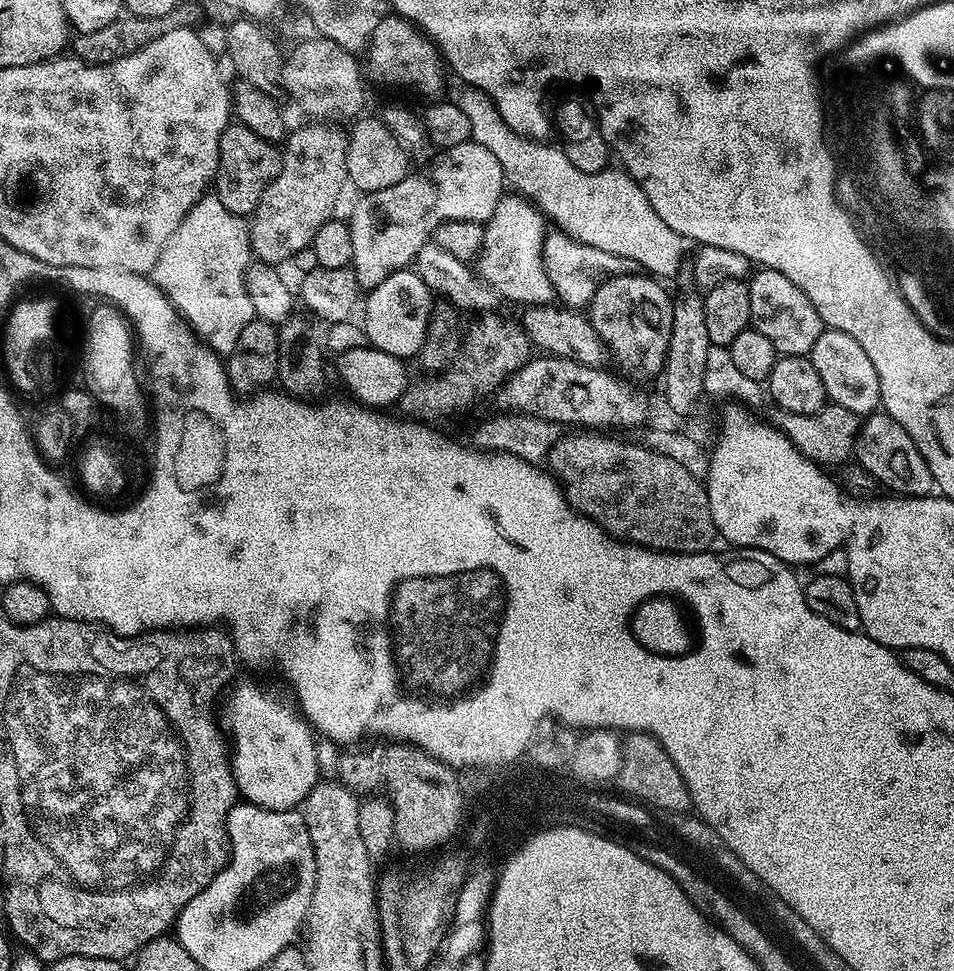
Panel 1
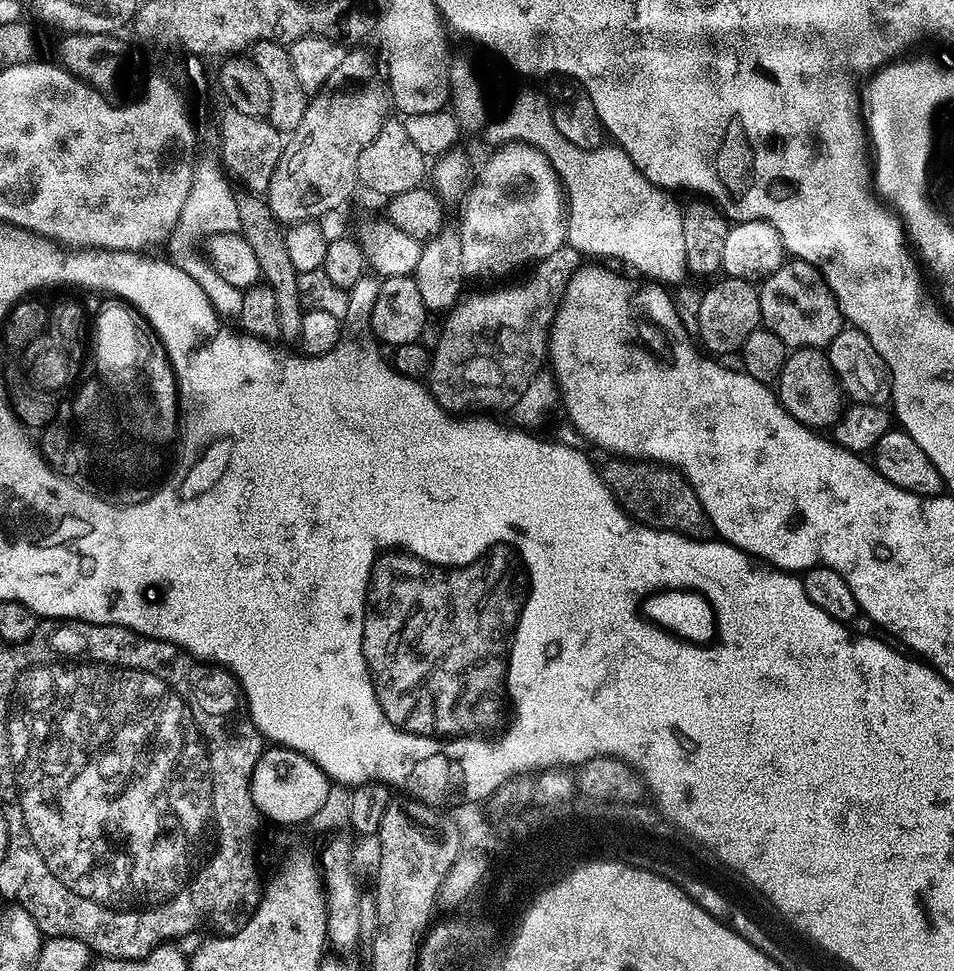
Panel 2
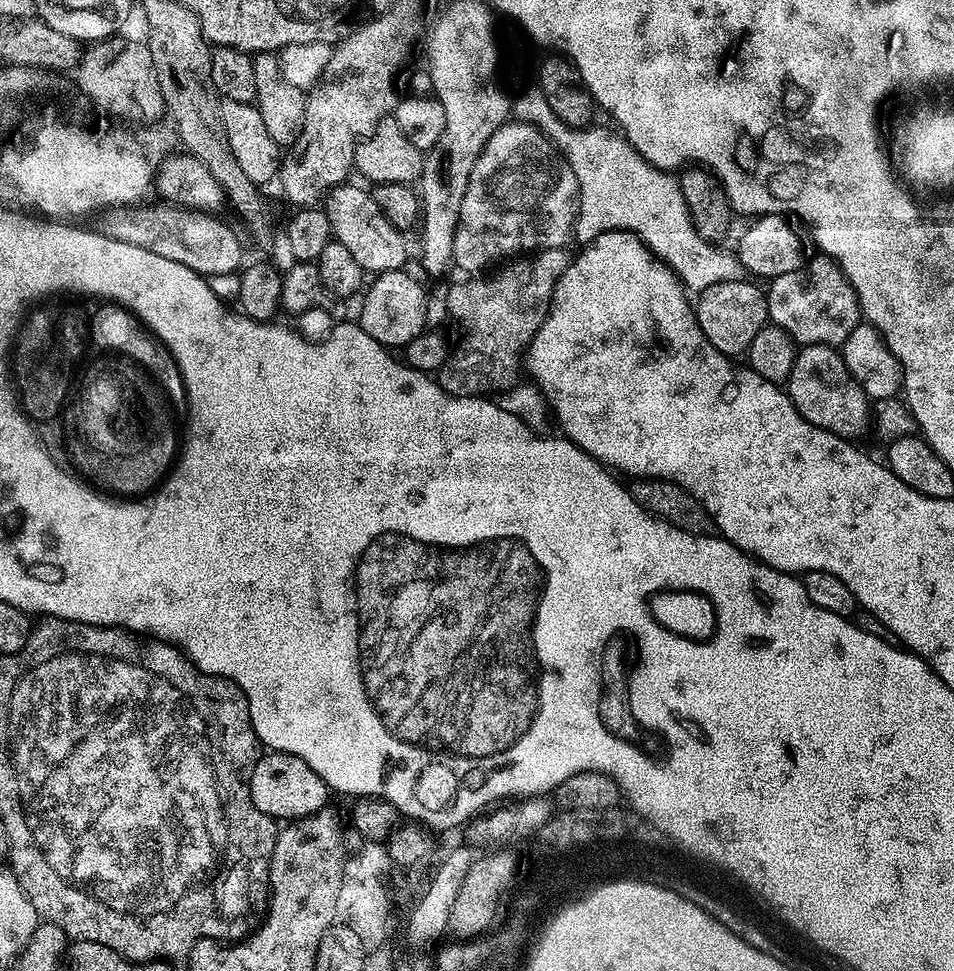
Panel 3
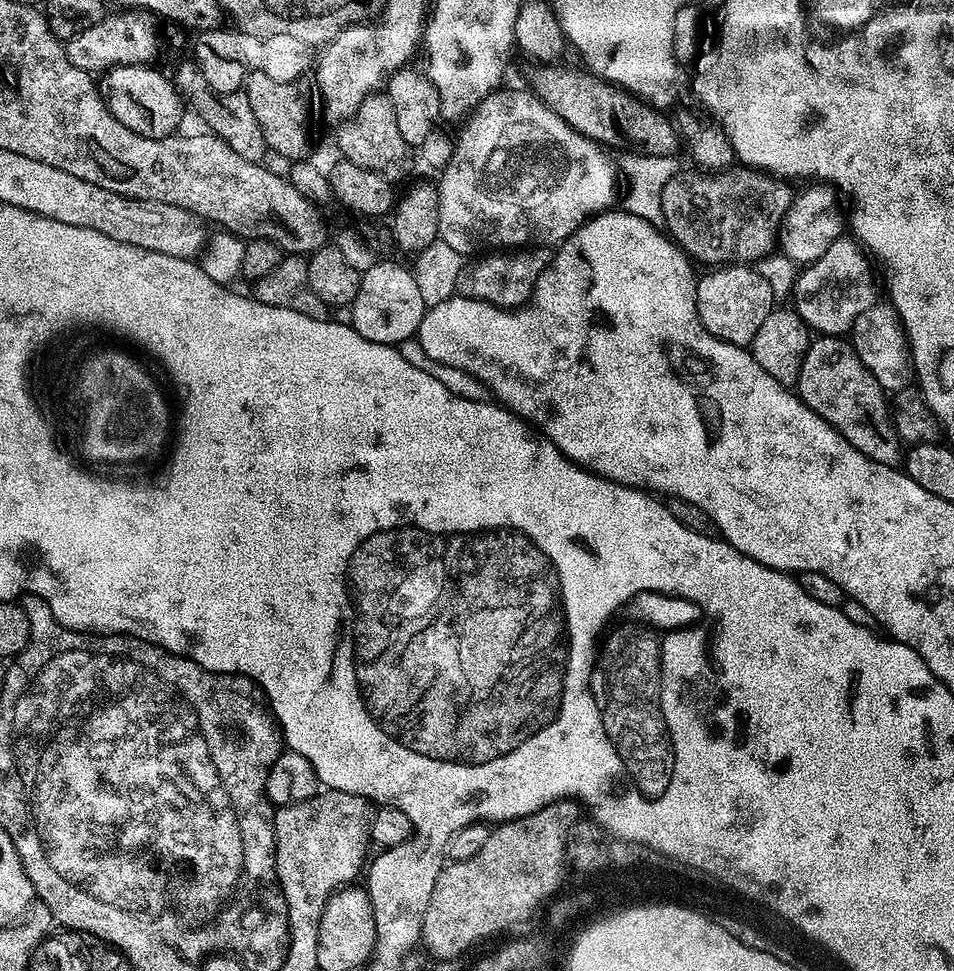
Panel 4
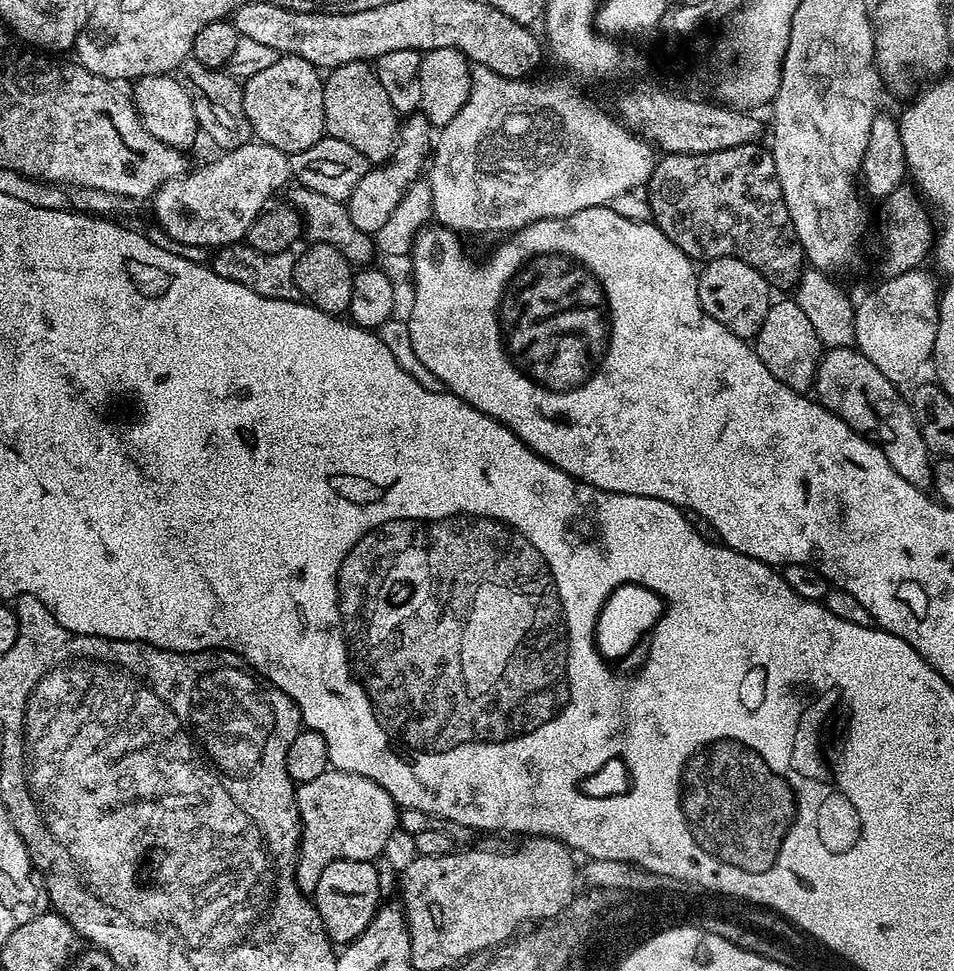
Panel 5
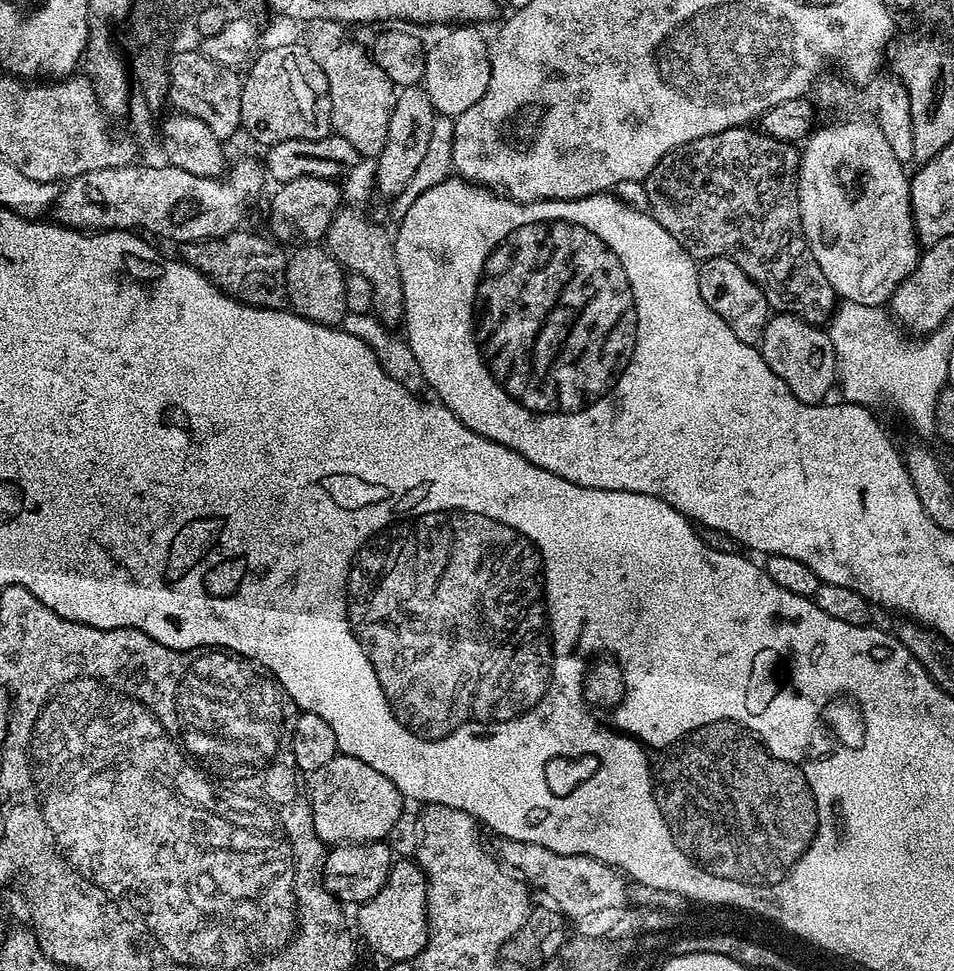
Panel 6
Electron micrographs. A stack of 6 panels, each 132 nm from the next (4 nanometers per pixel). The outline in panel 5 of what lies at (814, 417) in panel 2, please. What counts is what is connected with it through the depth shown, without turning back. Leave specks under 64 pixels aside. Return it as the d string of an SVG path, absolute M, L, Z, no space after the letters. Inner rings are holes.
M855 347L830 348L820 357L814 385L815 399L823 408L842 417L855 432L870 438L910 486L928 490L934 484L934 456L922 438L922 430L918 430L911 403L900 397L900 391Z

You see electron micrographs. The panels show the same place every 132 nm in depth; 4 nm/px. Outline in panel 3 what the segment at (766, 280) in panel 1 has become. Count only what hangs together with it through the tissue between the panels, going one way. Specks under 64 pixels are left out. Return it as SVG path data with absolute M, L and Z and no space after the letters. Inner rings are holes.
M816 254L816 257L810 260L793 273L782 274L770 280L766 288L769 321L786 330L788 337L800 346L843 345L844 340L862 322L856 291L832 257Z

